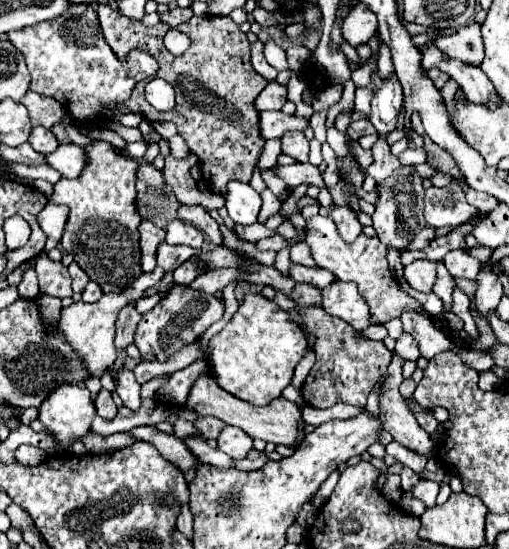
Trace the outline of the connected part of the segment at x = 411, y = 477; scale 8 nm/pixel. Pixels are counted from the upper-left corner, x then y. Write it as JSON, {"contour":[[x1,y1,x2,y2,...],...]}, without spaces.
{"contour":[[403,468,403,472,401,472,401,488,403,488,403,492,411,494,413,486,417,482,421,482,421,476,417,472,413,472,411,468]]}

